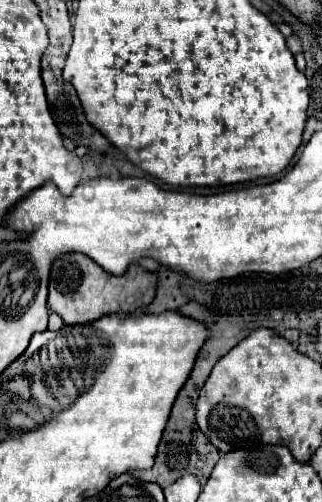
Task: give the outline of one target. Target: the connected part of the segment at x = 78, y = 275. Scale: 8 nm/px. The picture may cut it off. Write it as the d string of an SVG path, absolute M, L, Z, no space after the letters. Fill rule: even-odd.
M70 252L52 262L48 284L48 308L62 316L64 324L84 324L106 314L130 314L136 306L146 306L156 296L156 276L140 264L130 264L124 276L108 274L92 258Z

